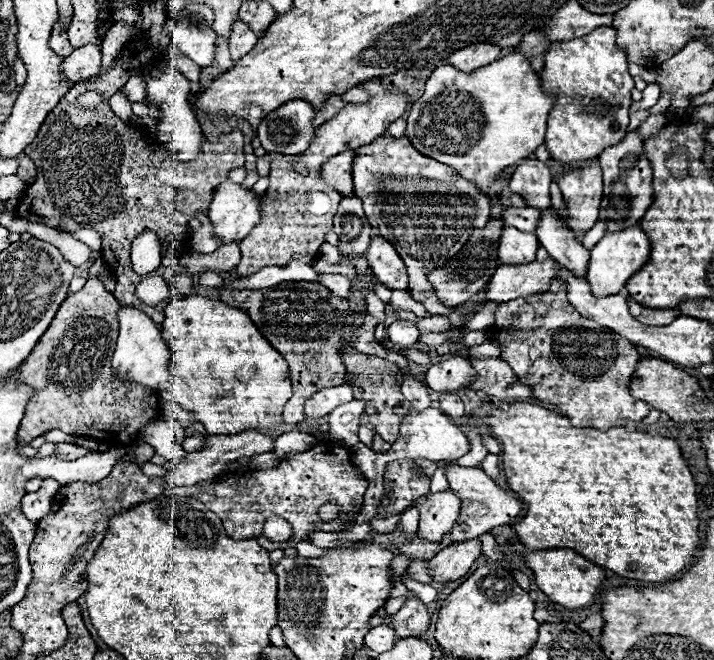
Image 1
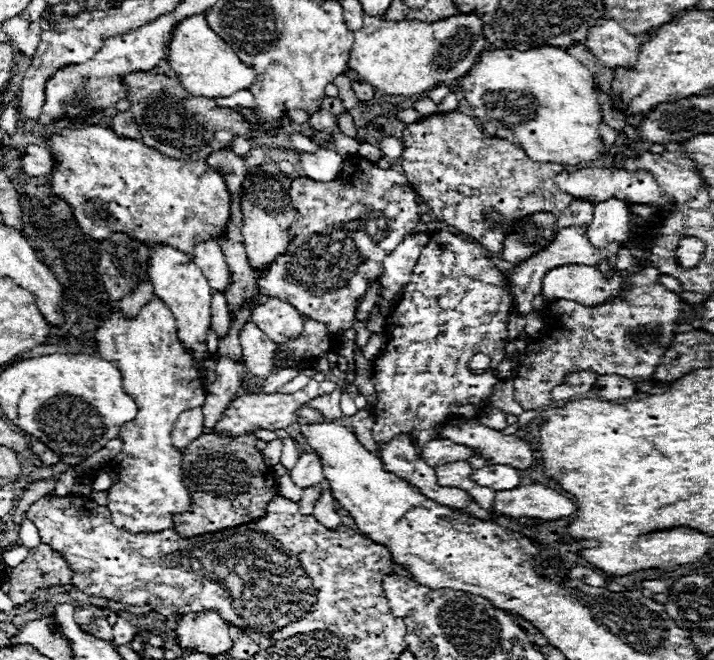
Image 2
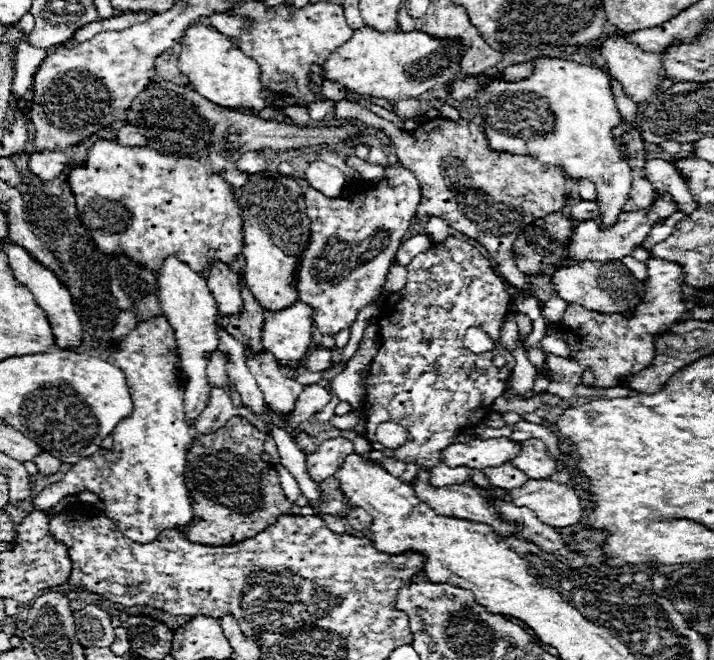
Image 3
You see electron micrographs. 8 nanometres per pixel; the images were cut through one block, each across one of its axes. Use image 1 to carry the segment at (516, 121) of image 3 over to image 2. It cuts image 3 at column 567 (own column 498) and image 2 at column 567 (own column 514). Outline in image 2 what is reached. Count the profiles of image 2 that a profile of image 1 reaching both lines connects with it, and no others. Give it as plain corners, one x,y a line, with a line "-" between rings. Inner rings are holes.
544,46
530,48
526,52
514,48
488,50
476,58
470,72
458,80
458,86
472,108
472,116
480,122
484,132
522,146
532,160
578,166
582,162
596,160
602,154
604,144
598,132
602,124
602,110
598,104
594,74
562,48

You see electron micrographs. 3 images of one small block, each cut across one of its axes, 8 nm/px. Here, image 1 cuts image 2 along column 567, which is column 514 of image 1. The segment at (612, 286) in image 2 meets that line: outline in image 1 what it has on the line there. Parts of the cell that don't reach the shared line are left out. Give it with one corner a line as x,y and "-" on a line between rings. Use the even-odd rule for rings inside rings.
540,246
538,256
530,264
498,266
486,286
486,298
496,302
508,302
536,292
546,292
550,280
558,276
558,264

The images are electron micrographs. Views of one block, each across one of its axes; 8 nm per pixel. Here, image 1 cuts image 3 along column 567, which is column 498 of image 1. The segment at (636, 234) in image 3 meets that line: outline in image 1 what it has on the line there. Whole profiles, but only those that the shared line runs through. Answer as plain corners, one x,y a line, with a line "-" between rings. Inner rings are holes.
506,226
498,246
498,258
502,264
528,264
536,258
538,246
536,234
526,234

